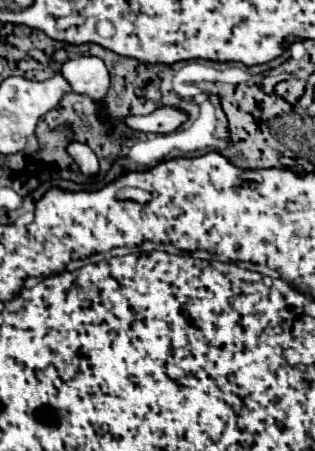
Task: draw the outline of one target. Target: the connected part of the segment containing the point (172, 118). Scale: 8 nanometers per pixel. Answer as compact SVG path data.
M160 107L150 115L144 117L136 117L130 115L124 119L124 123L134 129L134 131L142 131L142 133L170 133L174 129L178 129L182 123L186 121L186 113L180 109L166 109Z

